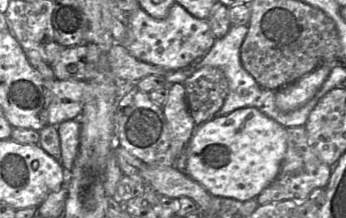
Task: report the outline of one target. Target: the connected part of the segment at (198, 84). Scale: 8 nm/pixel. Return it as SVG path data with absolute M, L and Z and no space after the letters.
M213 66L197 69L183 85L187 106L196 126L215 117L228 96L227 78L221 69Z

